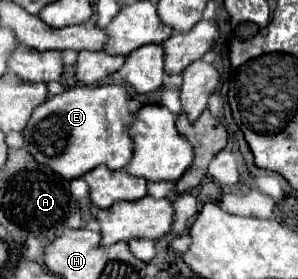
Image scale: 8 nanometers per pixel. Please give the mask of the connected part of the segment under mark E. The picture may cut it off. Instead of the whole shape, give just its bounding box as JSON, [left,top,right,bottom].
[23,86,133,180]

